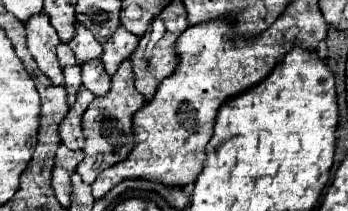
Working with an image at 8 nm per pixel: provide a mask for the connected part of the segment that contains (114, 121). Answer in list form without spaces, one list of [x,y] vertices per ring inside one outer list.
[[[124,62],[124,66],[120,66],[116,78],[112,78],[112,90],[104,98],[96,98],[82,116],[86,148],[84,148],[84,162],[76,168],[76,172],[82,176],[82,180],[86,184],[92,184],[102,170],[128,158],[128,154],[132,152],[132,148],[136,144],[134,136],[132,136],[132,118],[140,110],[140,106],[144,106],[144,102],[146,102],[144,96],[140,96],[138,90],[134,88],[132,64]]]

